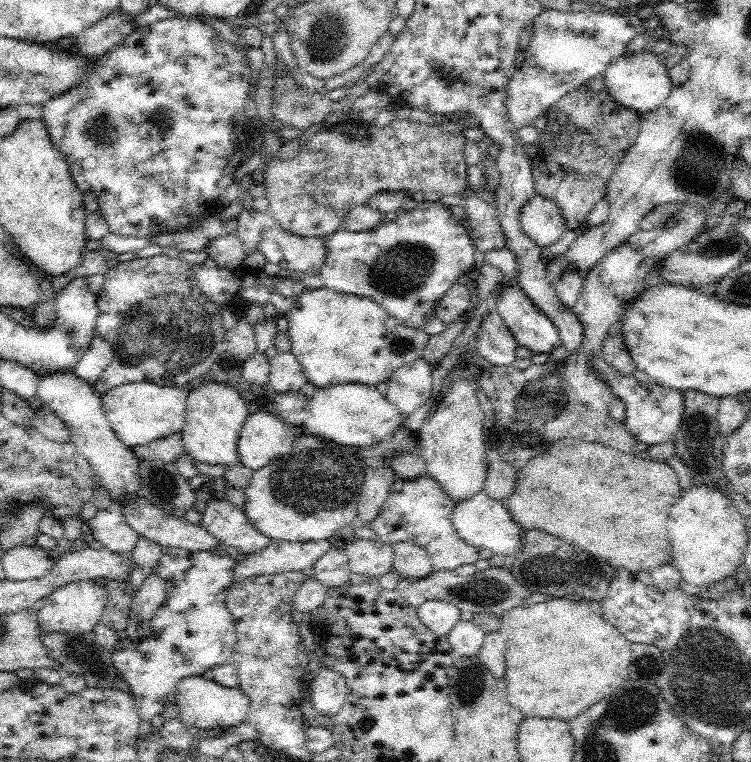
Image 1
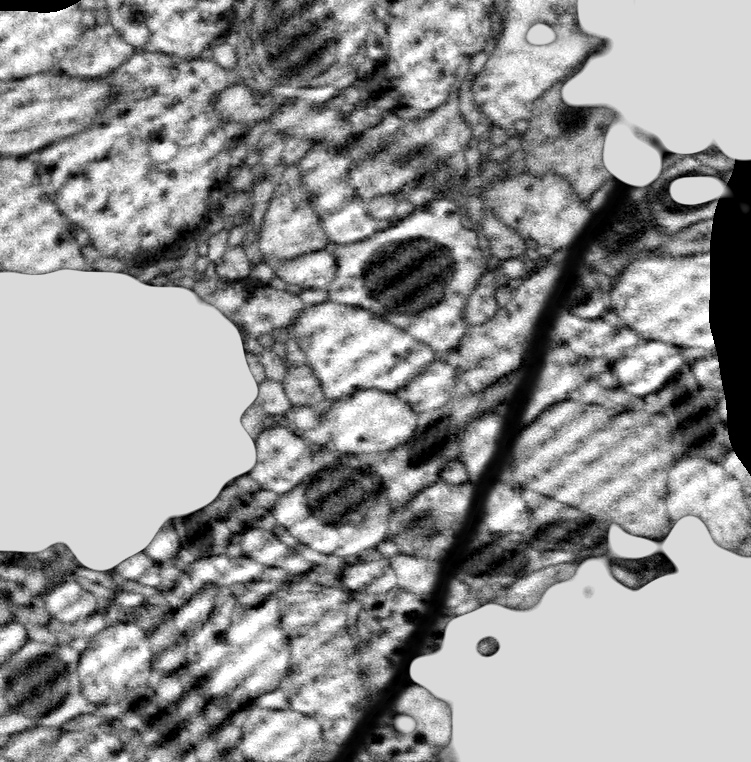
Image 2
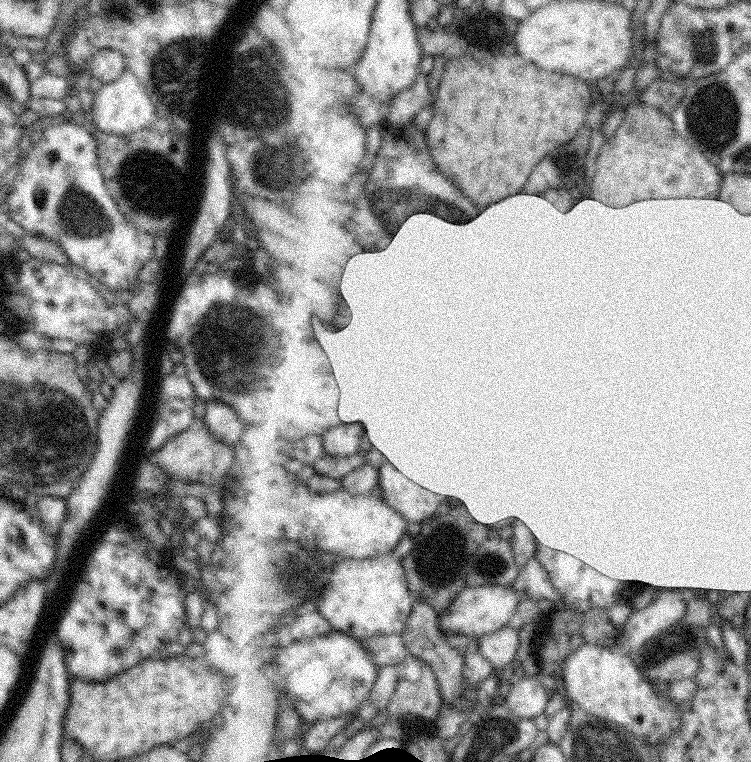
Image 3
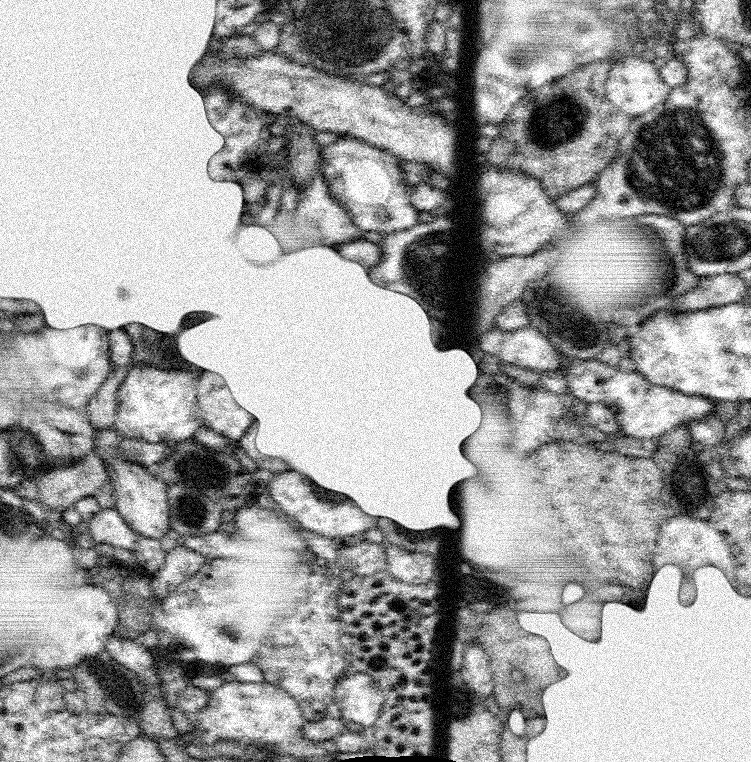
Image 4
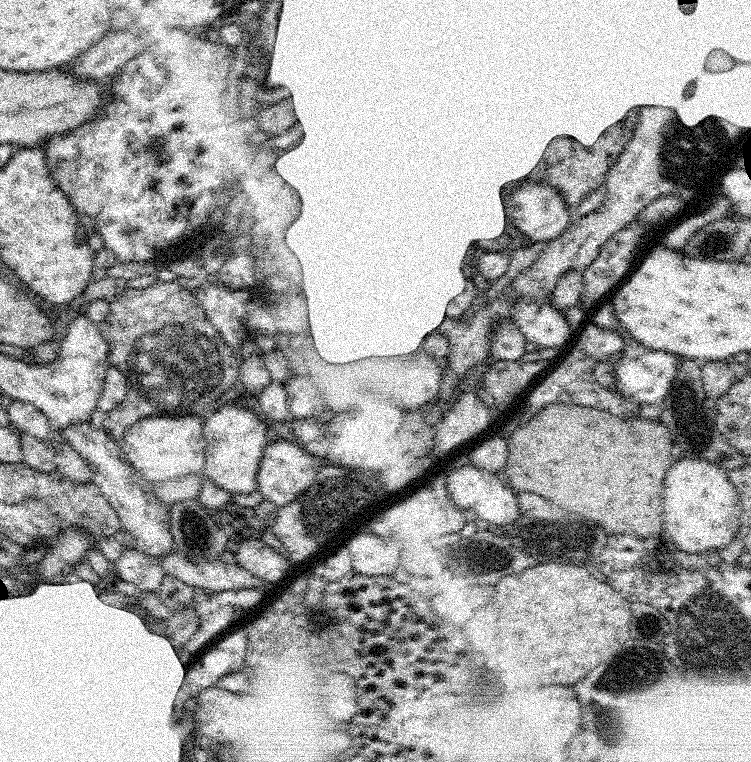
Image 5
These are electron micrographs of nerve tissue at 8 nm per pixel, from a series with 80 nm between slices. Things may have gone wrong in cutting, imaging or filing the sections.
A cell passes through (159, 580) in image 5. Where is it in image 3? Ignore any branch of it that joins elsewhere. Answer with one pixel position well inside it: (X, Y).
(500, 647)

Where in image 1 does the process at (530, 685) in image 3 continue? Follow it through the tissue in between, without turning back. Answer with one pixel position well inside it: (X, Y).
(26, 563)

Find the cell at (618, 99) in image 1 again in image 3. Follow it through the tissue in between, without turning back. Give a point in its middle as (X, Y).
(122, 108)

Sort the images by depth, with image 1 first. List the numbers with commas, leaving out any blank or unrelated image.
1, 5, 2, 4, 3

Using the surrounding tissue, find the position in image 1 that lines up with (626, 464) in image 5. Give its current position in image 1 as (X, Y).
(637, 502)

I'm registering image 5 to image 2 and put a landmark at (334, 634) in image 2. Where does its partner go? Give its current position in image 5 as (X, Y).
(292, 615)

